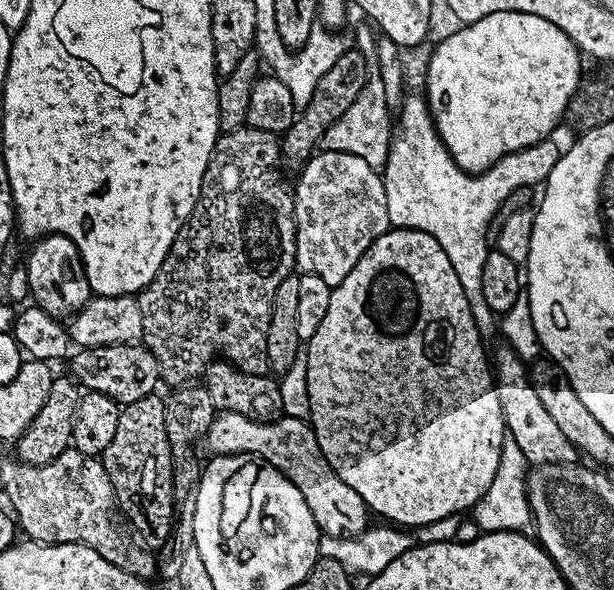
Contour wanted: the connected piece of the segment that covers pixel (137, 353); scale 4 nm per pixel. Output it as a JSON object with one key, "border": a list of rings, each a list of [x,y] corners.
{"border":[[[100,344],[97,347],[76,348],[70,354],[70,376],[76,385],[89,393],[104,393],[109,399],[119,402],[120,406],[137,403],[137,399],[145,399],[156,392],[161,382],[159,361],[146,344],[112,345]]]}

